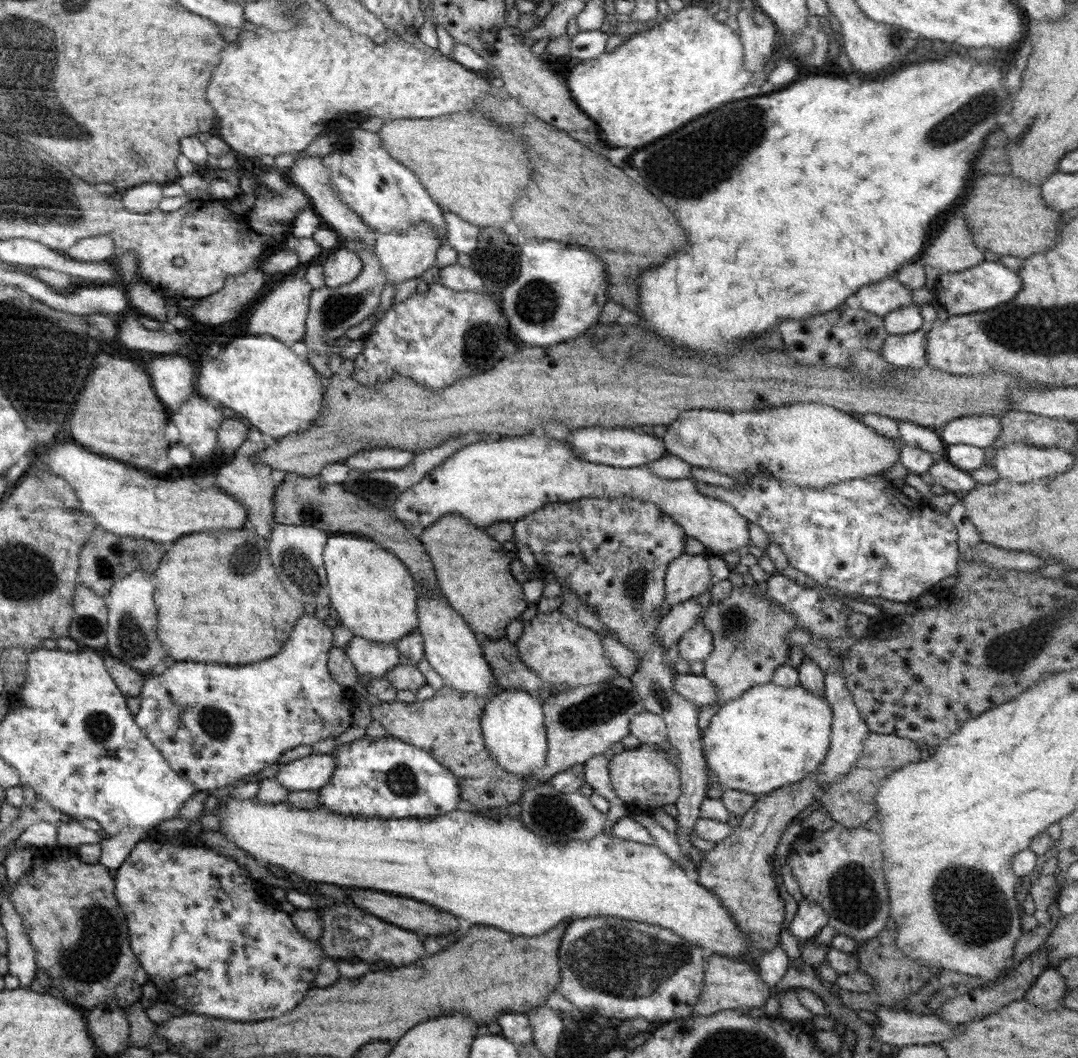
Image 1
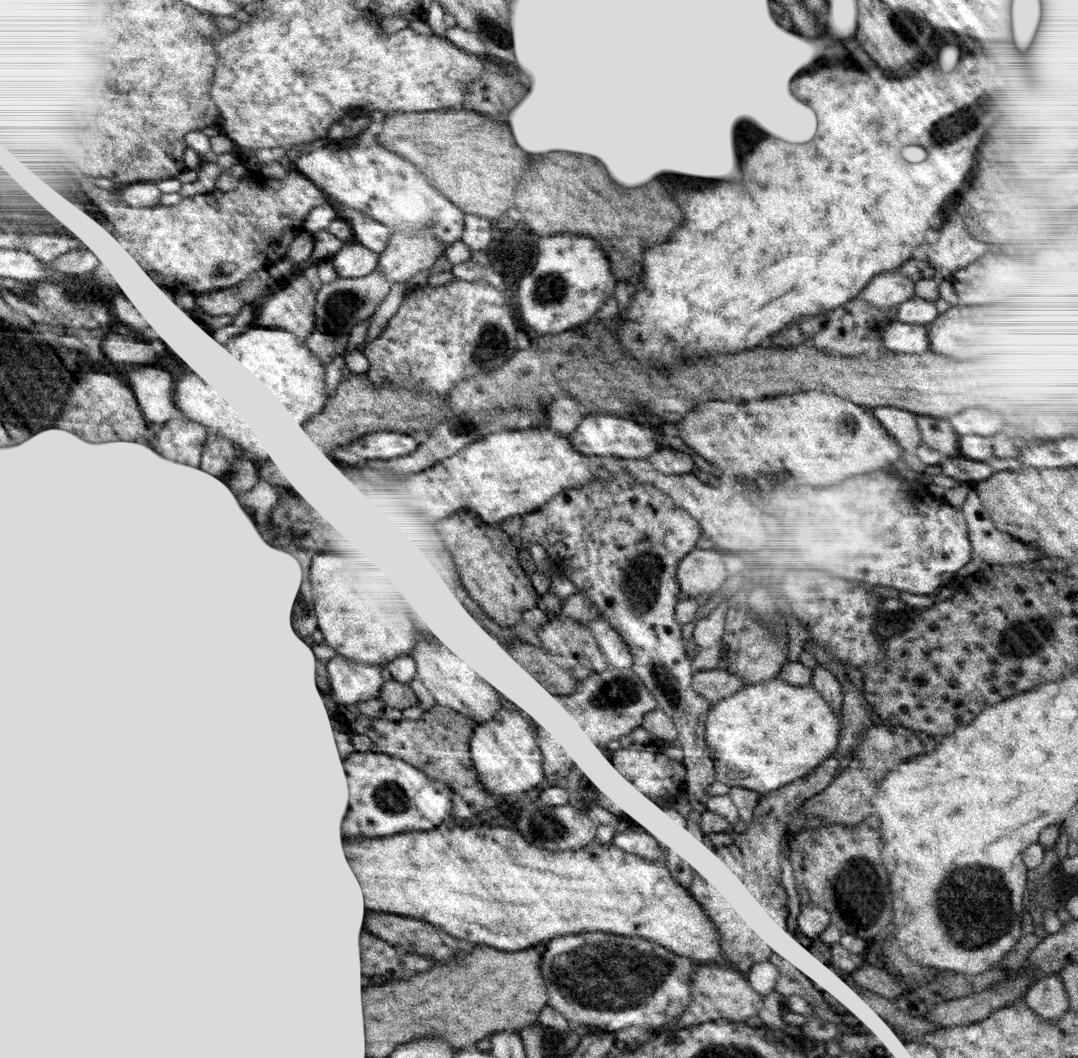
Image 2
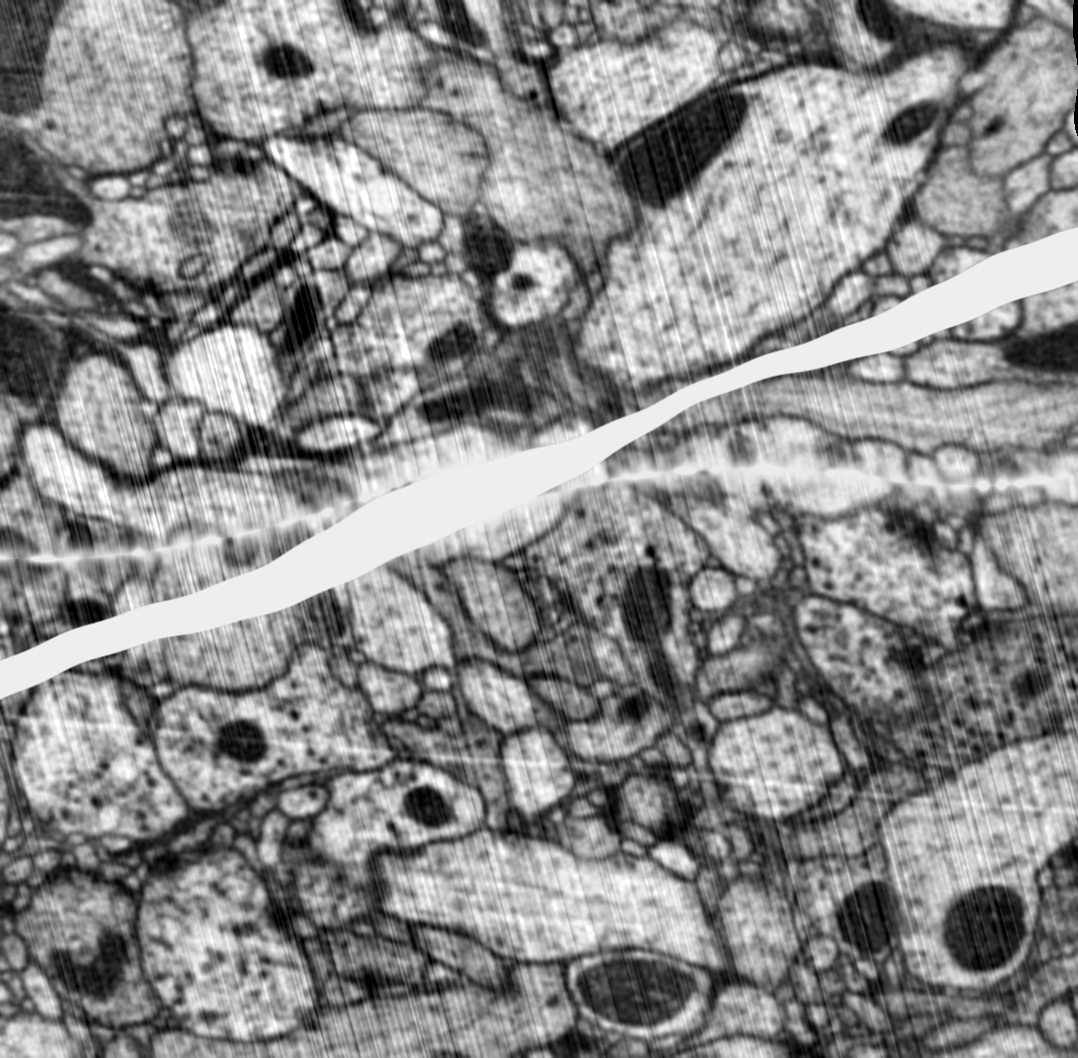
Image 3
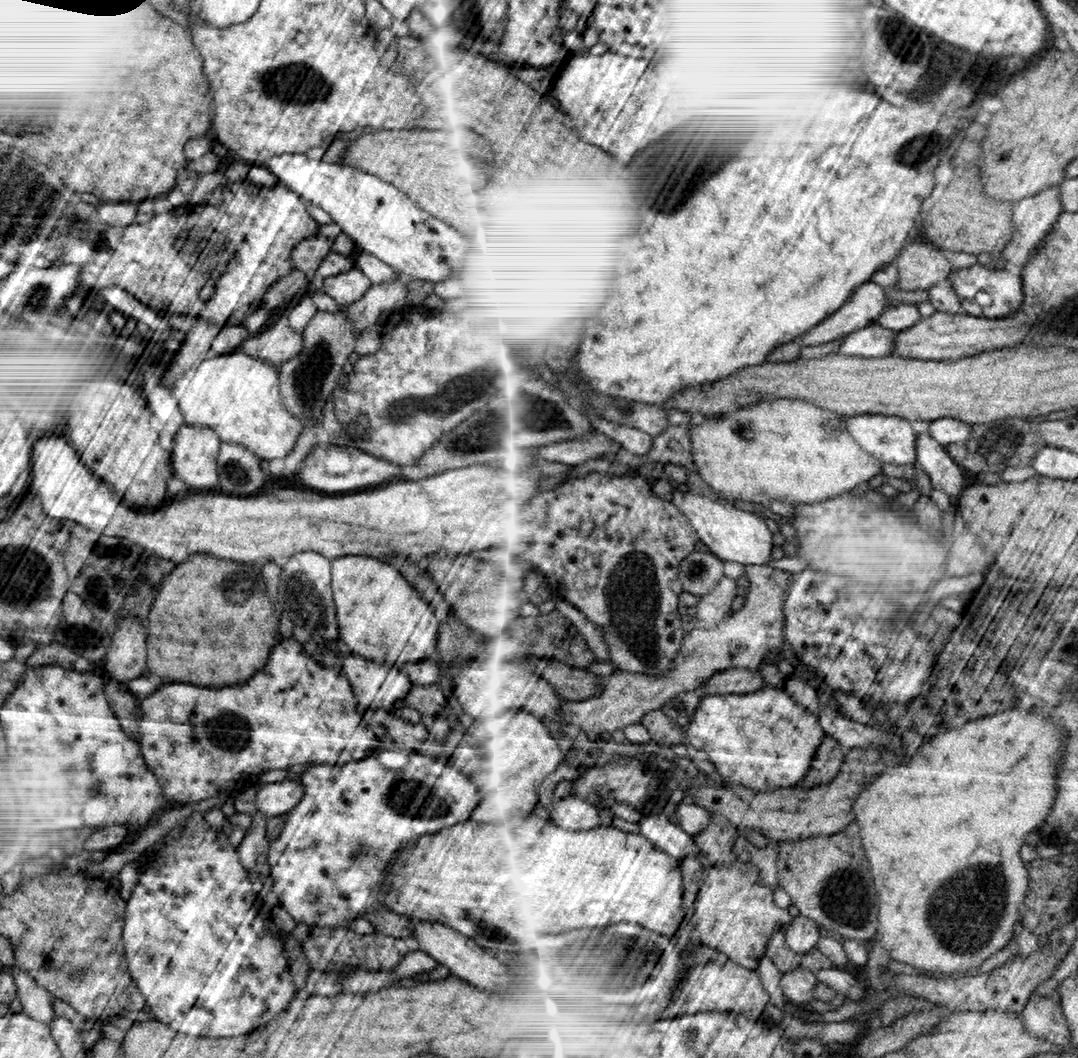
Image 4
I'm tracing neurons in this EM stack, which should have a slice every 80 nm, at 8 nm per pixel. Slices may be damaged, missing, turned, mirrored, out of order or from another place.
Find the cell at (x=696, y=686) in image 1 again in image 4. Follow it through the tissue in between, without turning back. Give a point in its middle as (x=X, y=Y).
(x=733, y=681)

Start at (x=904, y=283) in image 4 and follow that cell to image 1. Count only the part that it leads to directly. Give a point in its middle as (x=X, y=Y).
(x=954, y=250)

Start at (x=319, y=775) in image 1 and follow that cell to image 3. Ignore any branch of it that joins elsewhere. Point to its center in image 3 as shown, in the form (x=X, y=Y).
(x=305, y=802)

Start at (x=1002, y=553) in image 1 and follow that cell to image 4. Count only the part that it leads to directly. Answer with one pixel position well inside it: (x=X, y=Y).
(x=966, y=557)

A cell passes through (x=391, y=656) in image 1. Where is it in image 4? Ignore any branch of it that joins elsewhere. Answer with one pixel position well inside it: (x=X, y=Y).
(x=377, y=685)

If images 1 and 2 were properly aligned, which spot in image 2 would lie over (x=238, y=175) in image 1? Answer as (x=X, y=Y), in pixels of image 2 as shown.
(x=244, y=169)

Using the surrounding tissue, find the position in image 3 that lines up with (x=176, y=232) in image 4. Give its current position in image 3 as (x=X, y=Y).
(x=159, y=208)

